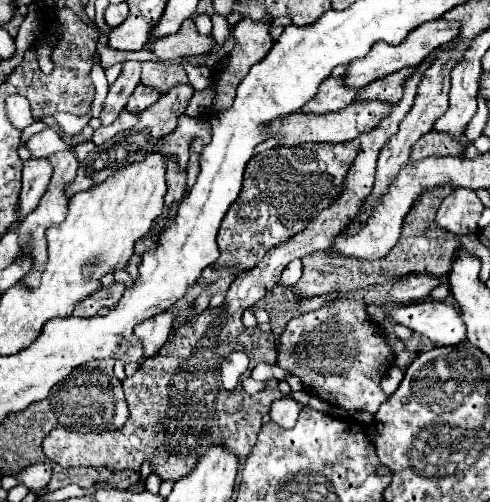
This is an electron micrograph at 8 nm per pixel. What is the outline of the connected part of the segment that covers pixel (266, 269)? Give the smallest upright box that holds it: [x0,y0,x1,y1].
[43,42,455,482]

